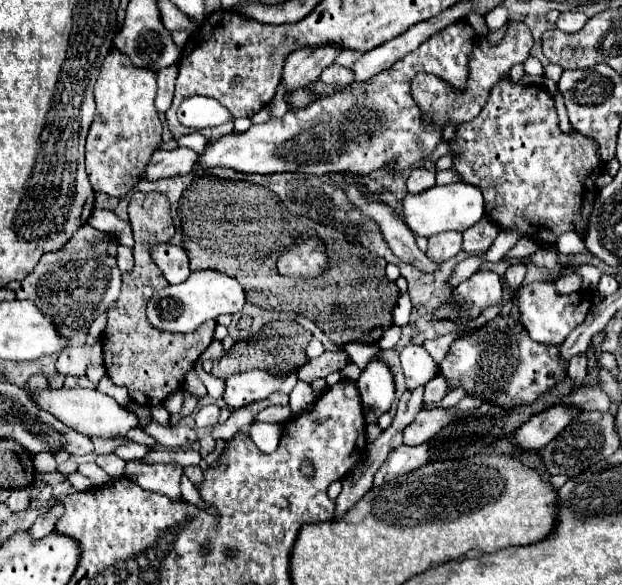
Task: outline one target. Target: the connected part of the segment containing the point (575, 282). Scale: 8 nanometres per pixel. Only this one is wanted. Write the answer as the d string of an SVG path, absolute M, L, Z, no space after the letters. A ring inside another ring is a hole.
M567 275L567 277L561 277L555 281L559 293L575 293L581 289L581 283L583 283L581 275Z

